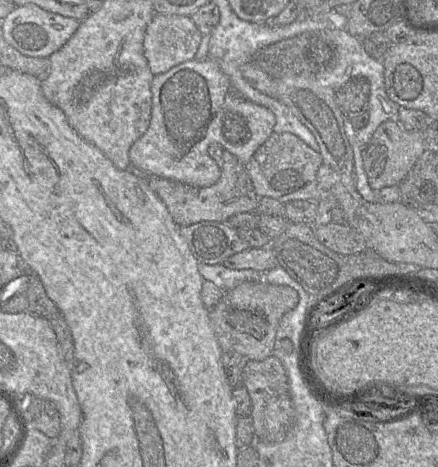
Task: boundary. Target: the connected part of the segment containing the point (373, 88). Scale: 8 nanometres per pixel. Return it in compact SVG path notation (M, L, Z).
M328 27L321 31L307 31L281 40L258 50L250 62L274 79L313 76L322 85L329 86L335 91L353 78L367 78L370 83L370 95L366 109L369 121L364 128L356 131L361 146L370 141L381 123L390 119L398 120L400 106L393 102L386 93L384 66L381 60L370 57L364 50L361 39L350 35L345 28Z

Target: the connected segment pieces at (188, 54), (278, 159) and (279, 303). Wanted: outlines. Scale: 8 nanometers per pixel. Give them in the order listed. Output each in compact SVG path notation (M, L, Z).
M155 13L146 28L143 41L144 56L151 72L154 75L164 73L178 64L194 59L201 39L201 32L189 16Z
M273 132L244 165L258 198L270 197L285 204L293 200L318 201L323 194L317 184L322 156L289 132Z
M265 281L243 282L224 291L216 306L209 311L211 324L222 351L235 351L245 360L264 360L272 355L275 336L281 318L299 301L296 290Z

